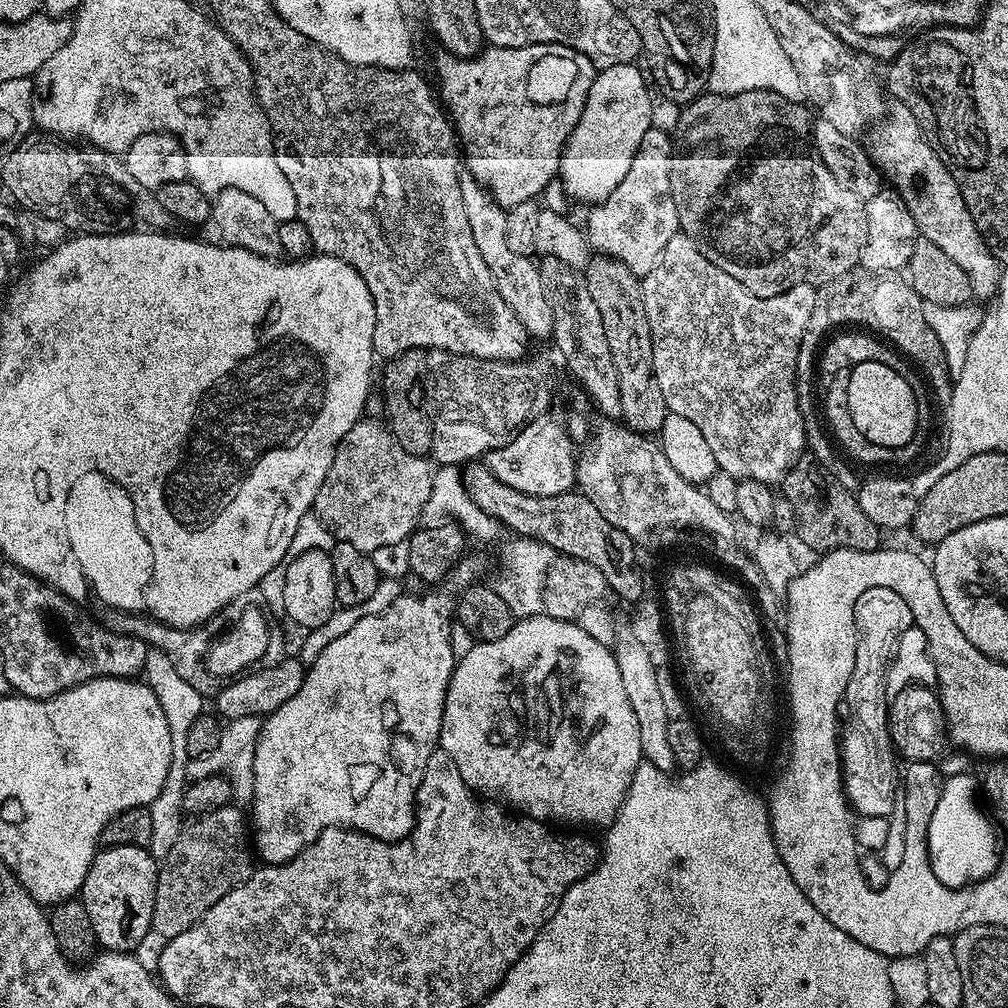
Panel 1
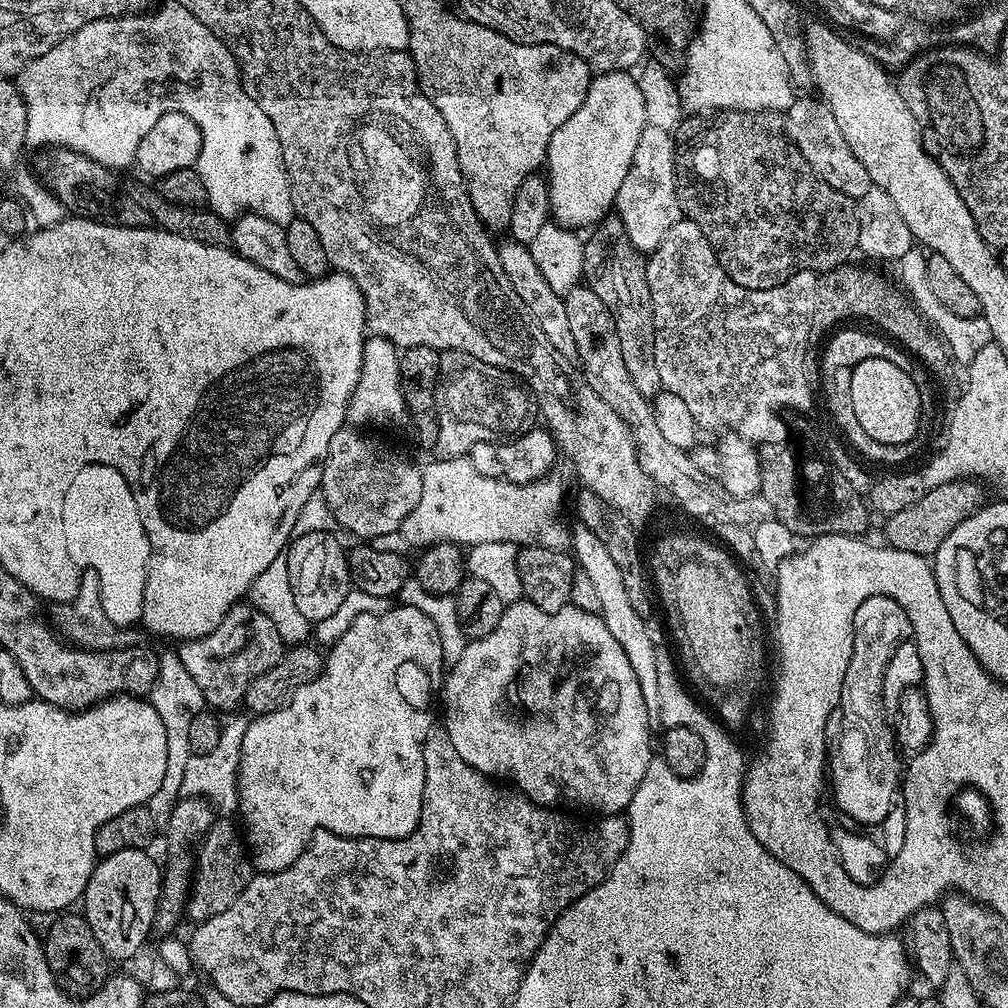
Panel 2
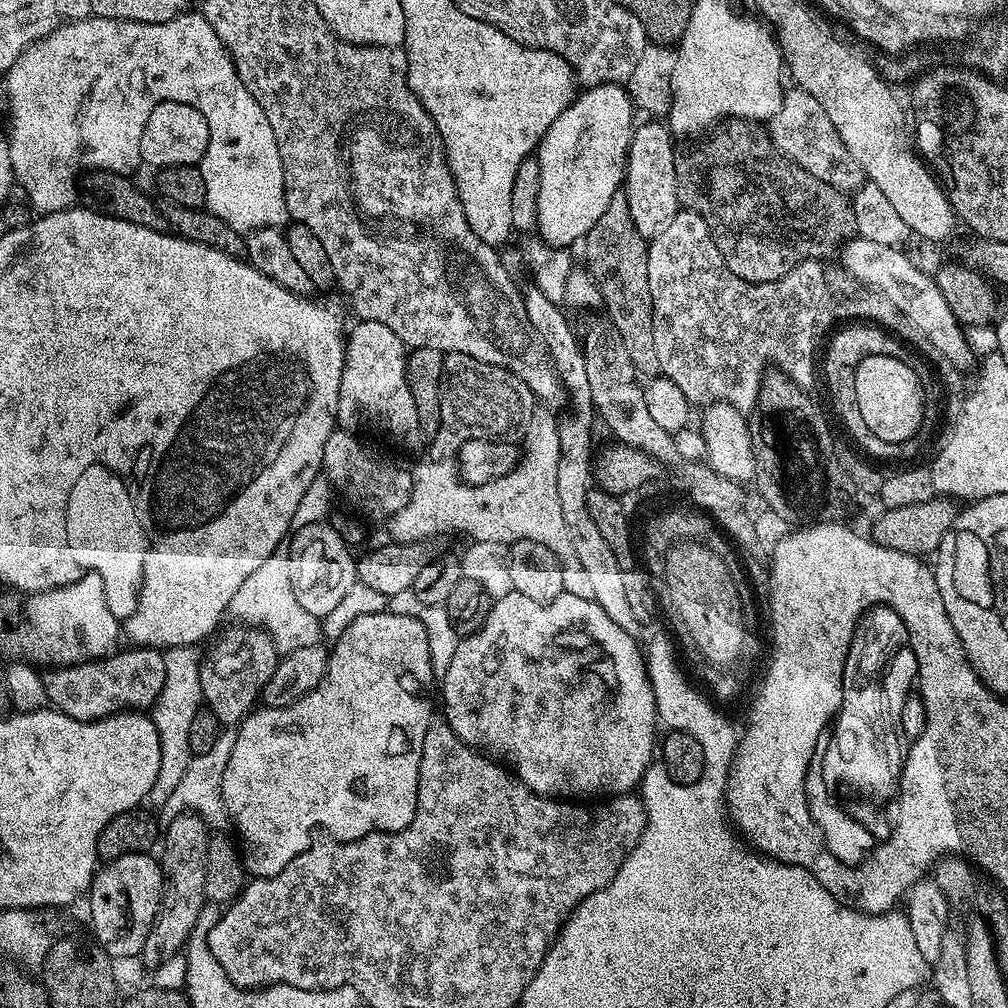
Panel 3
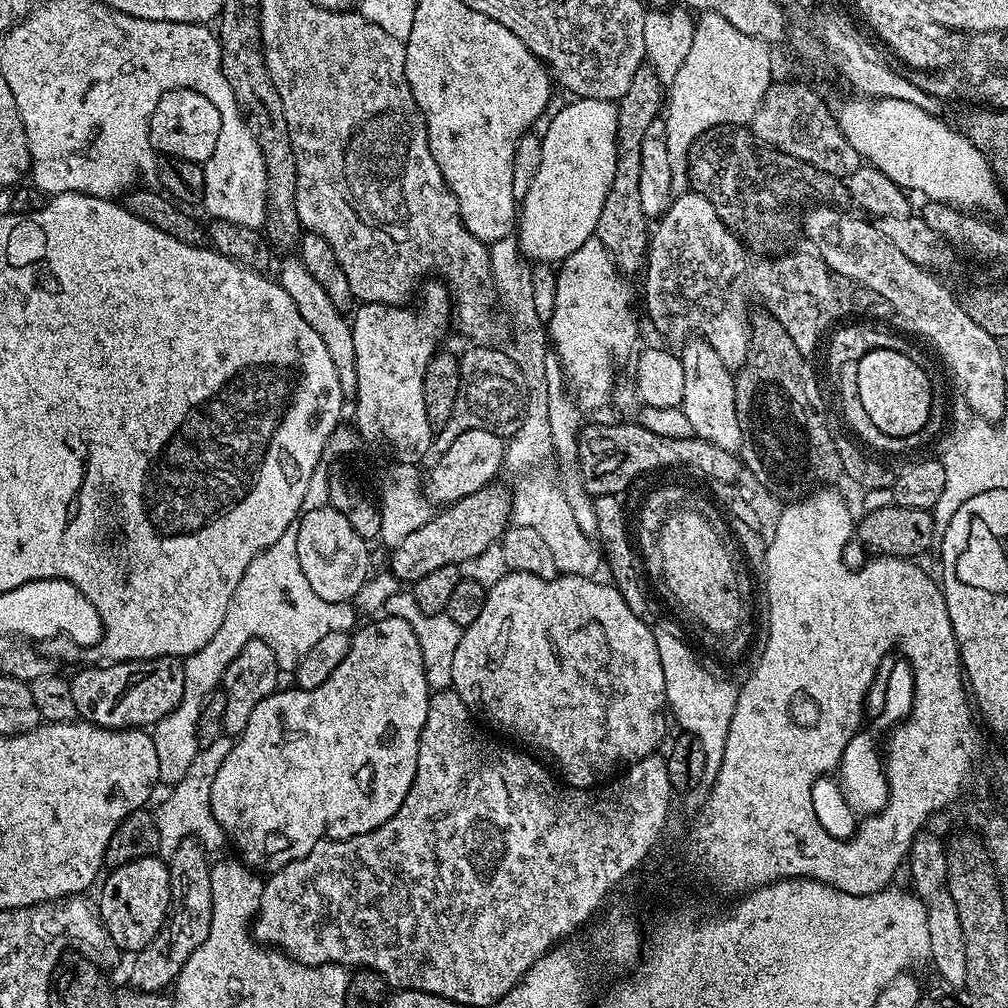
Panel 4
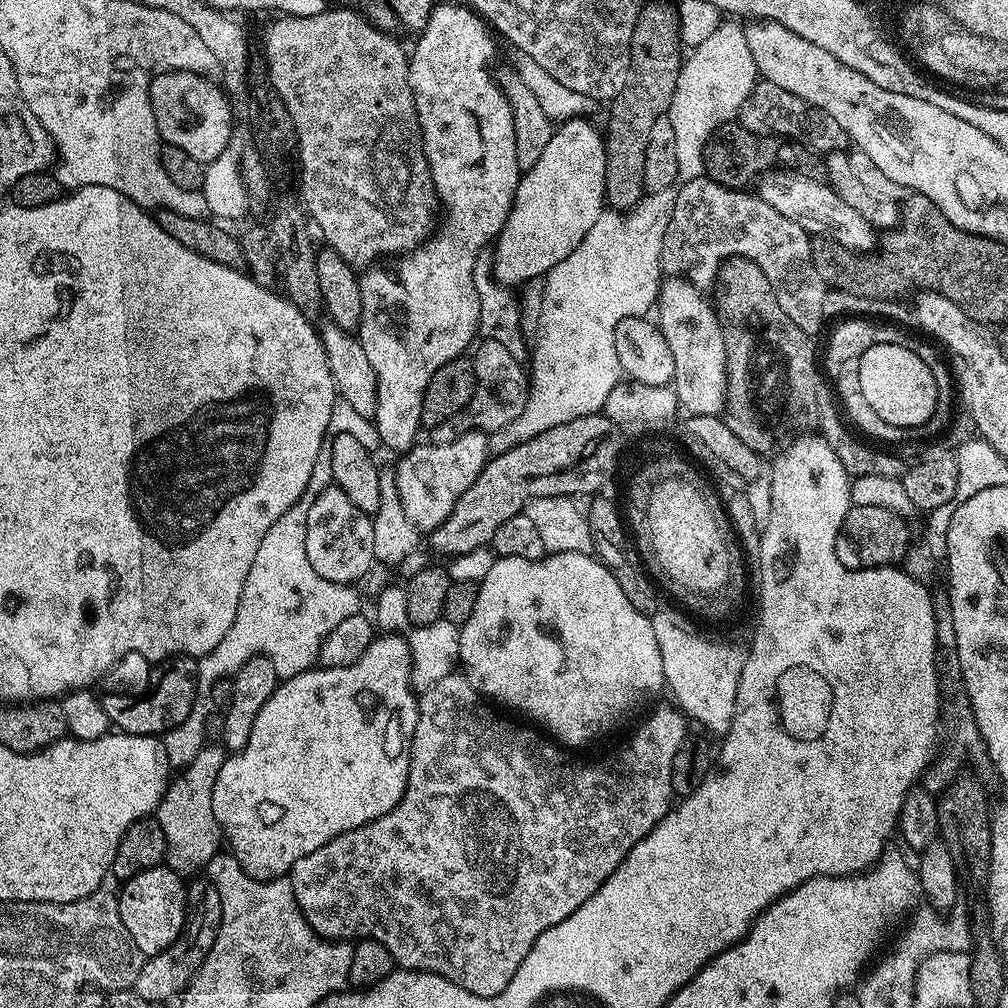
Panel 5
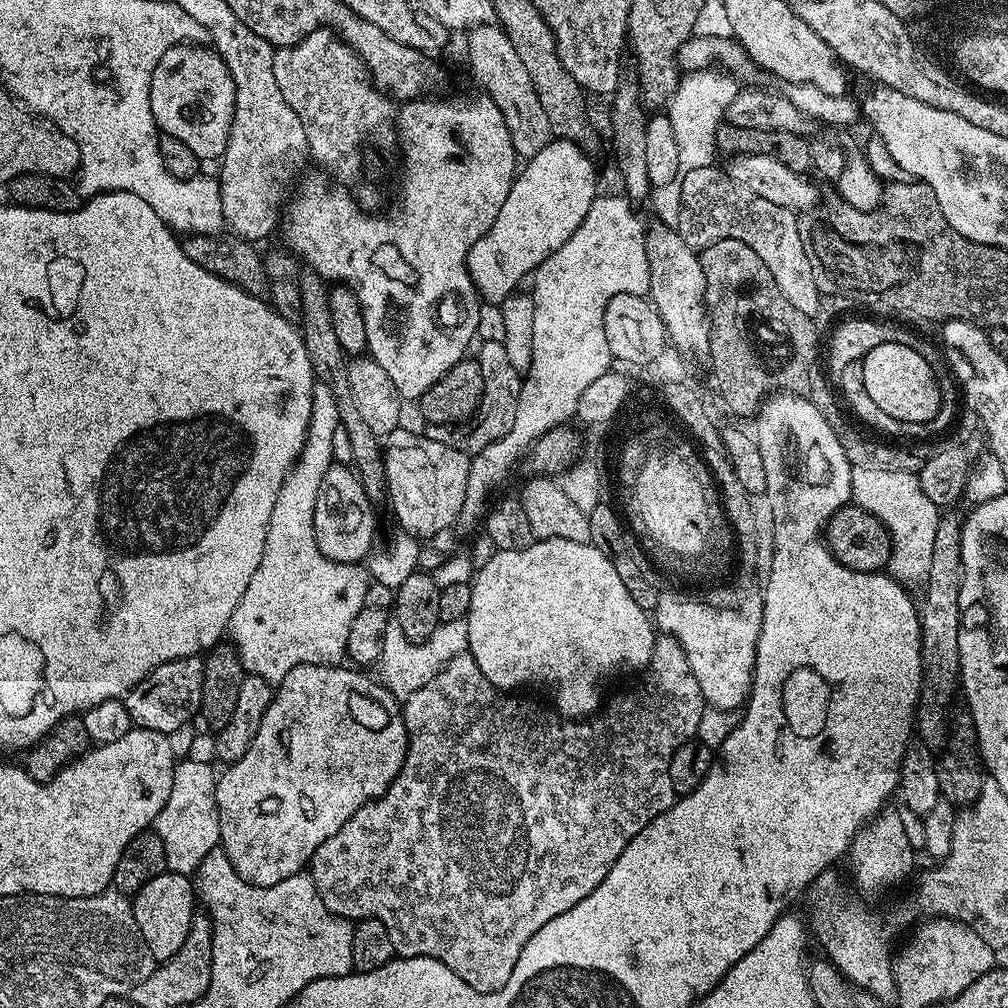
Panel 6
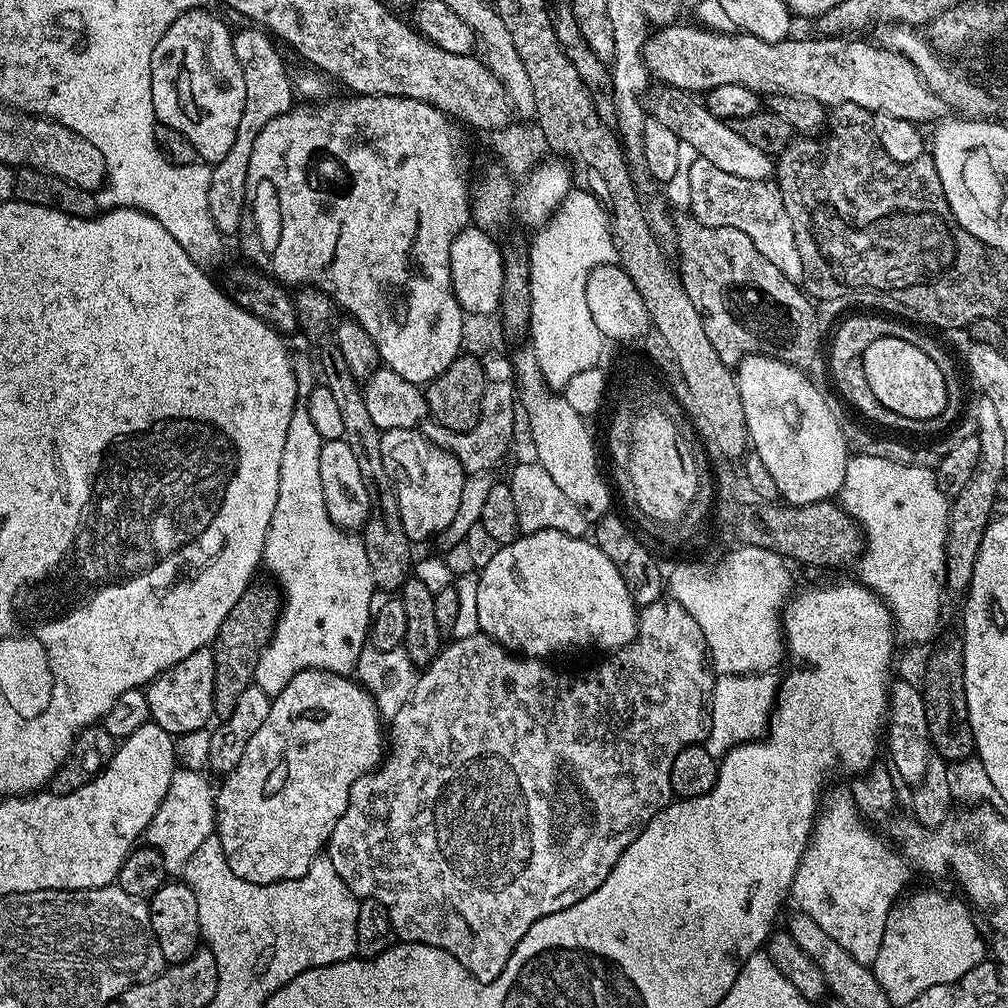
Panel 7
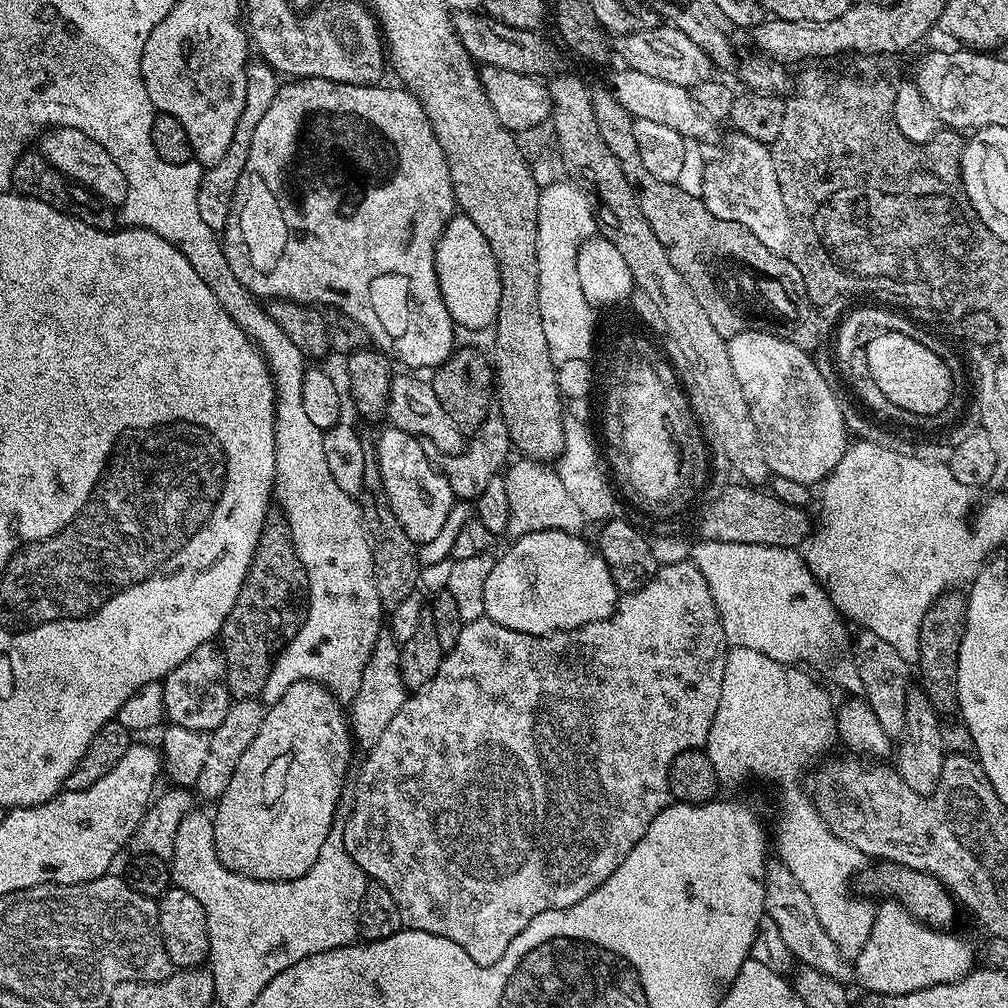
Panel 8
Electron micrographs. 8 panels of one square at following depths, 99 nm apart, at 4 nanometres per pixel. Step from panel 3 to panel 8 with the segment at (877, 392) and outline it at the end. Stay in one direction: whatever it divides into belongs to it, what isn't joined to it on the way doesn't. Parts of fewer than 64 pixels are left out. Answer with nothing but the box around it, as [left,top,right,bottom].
[865,332,952,415]

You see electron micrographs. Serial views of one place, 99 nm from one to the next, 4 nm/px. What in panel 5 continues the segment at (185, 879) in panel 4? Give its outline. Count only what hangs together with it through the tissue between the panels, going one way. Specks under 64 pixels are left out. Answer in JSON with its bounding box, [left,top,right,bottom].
[134,878,222,1002]

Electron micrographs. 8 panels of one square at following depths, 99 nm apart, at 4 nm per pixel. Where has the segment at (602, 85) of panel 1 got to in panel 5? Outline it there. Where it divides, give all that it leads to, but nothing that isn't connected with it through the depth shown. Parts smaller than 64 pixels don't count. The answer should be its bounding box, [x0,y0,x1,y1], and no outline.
[506,120,606,277]

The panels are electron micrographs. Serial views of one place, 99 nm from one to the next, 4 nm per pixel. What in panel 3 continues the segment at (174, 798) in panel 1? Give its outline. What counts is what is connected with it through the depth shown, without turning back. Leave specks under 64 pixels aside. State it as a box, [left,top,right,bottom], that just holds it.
[148,647,204,806]

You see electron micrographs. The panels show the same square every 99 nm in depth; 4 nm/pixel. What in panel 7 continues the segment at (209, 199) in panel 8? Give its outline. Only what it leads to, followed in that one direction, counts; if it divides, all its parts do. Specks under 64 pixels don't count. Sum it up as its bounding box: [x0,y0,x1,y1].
[210,26,294,238]

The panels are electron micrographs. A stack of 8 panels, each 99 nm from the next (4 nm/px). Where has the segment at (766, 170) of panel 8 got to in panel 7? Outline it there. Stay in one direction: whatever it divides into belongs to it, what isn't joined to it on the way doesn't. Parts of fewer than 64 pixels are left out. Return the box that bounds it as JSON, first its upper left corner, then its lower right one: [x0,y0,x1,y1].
[686,158,803,282]

